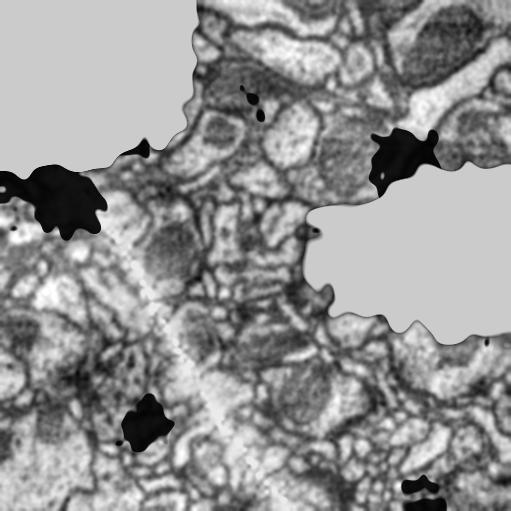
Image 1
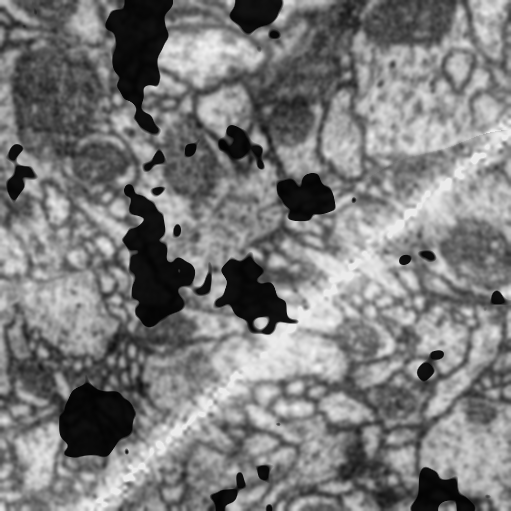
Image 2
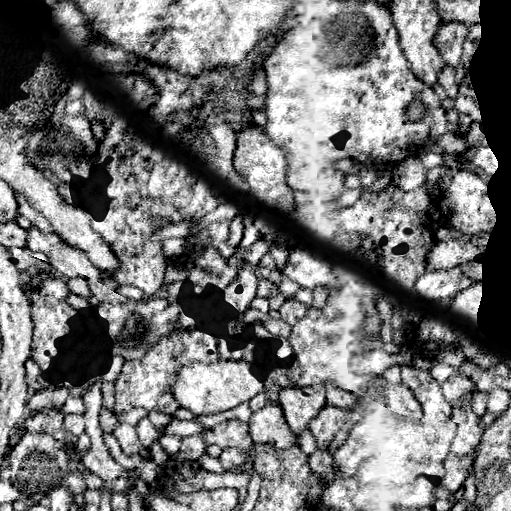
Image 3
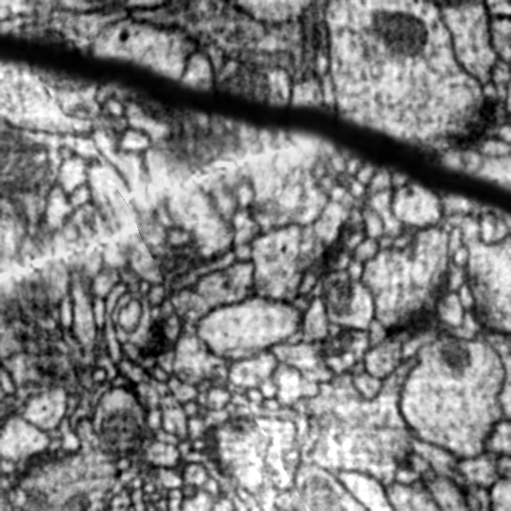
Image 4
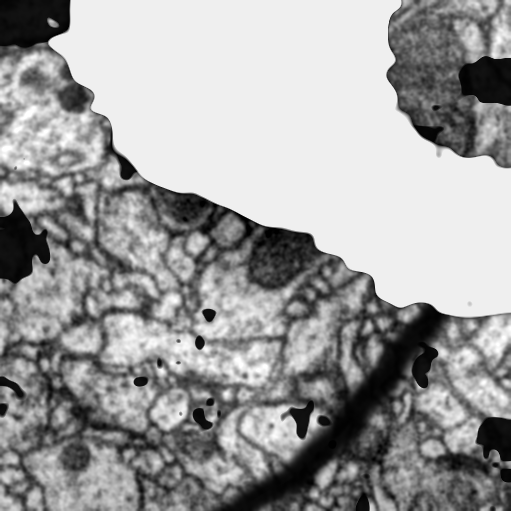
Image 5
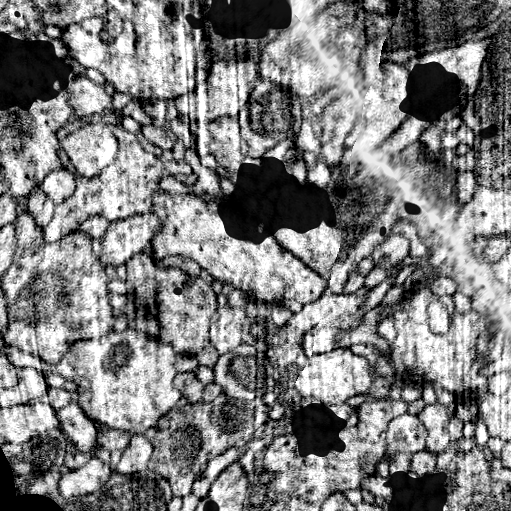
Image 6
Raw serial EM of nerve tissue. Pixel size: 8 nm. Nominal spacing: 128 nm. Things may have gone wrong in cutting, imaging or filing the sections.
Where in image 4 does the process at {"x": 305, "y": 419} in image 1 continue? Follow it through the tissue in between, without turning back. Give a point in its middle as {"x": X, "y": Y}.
{"x": 194, "y": 360}

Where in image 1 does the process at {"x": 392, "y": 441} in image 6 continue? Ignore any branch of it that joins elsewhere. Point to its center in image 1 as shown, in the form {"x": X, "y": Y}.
{"x": 416, "y": 429}

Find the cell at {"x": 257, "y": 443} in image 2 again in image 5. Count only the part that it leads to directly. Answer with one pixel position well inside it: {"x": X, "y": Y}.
{"x": 194, "y": 449}

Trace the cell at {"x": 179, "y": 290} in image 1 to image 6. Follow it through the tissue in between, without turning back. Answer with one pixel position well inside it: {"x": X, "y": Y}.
{"x": 219, "y": 139}

